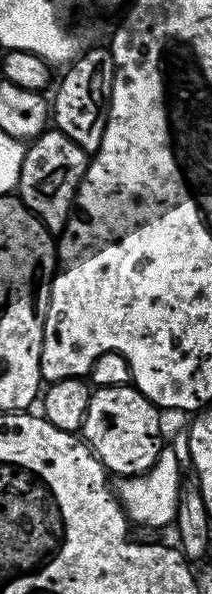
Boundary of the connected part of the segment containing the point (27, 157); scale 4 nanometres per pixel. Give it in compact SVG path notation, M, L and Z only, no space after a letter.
M47 127L45 132L29 141L28 147L23 151L16 195L26 203L30 212L35 212L41 218L47 229L61 229L71 215L78 181L87 164L87 149L72 142L72 138L68 138L68 134L57 127Z

